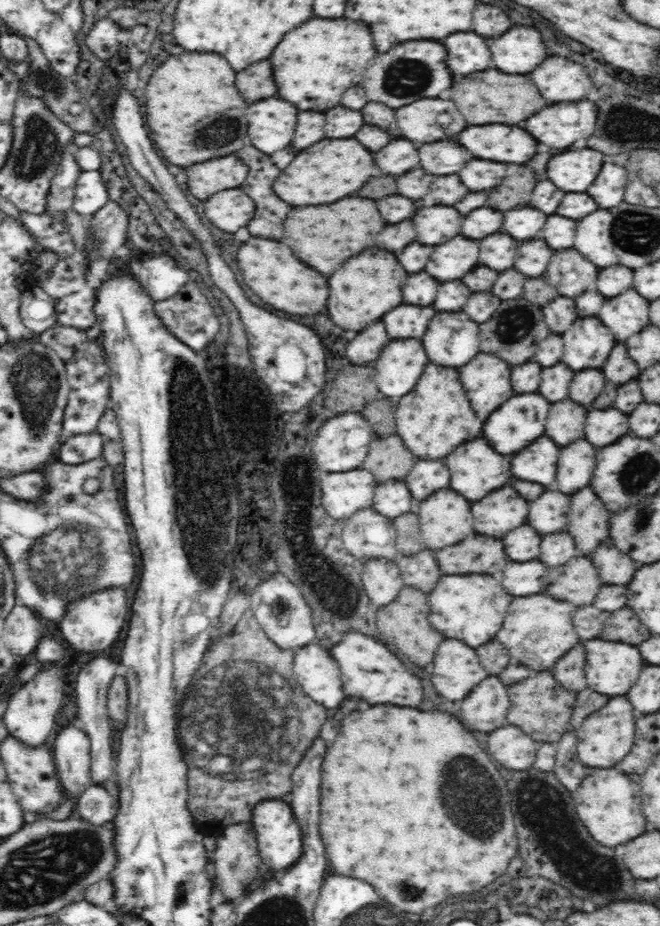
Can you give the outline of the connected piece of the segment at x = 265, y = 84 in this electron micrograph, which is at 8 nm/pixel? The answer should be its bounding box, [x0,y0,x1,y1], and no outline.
[236,60,276,100]

